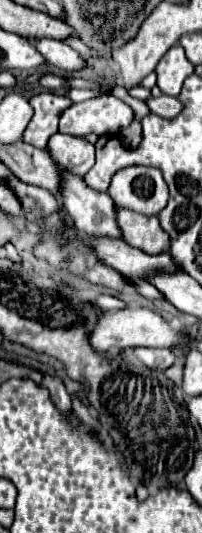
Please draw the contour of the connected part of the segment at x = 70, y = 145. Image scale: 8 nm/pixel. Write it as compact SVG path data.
M54 134L48 140L48 152L62 170L84 176L94 166L94 146L78 136Z

